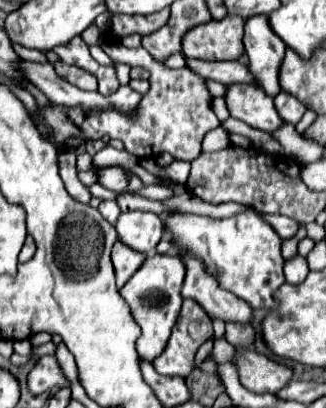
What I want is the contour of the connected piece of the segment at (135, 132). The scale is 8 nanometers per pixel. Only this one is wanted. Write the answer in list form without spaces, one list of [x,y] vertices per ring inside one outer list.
[[[106,41],[101,47],[113,61],[131,68],[143,67],[151,73],[151,89],[147,95],[143,95],[137,117],[127,119],[119,111],[77,111],[71,107],[51,105],[49,109],[41,109],[41,119],[33,117],[43,137],[47,139],[47,129],[53,129],[57,143],[65,143],[69,135],[77,135],[81,139],[101,139],[107,135],[111,139],[121,139],[125,143],[125,151],[139,159],[169,153],[175,159],[193,161],[201,153],[201,141],[207,131],[221,125],[213,113],[213,95],[207,89],[207,81],[187,65],[181,69],[165,67],[165,63],[154,59],[143,47],[129,49],[120,42],[113,45],[113,42]]]

